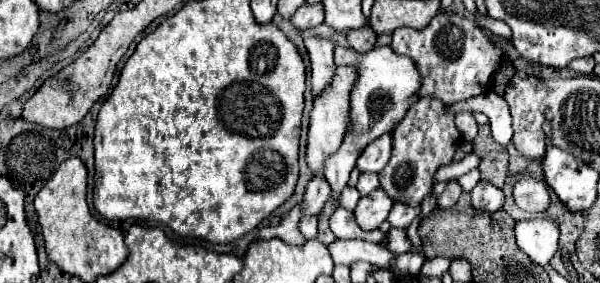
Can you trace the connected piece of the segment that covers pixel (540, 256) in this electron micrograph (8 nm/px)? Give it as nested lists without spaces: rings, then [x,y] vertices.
[[[533,218],[519,220],[515,224],[515,236],[519,248],[537,264],[545,266],[557,252],[559,226],[553,218]]]

